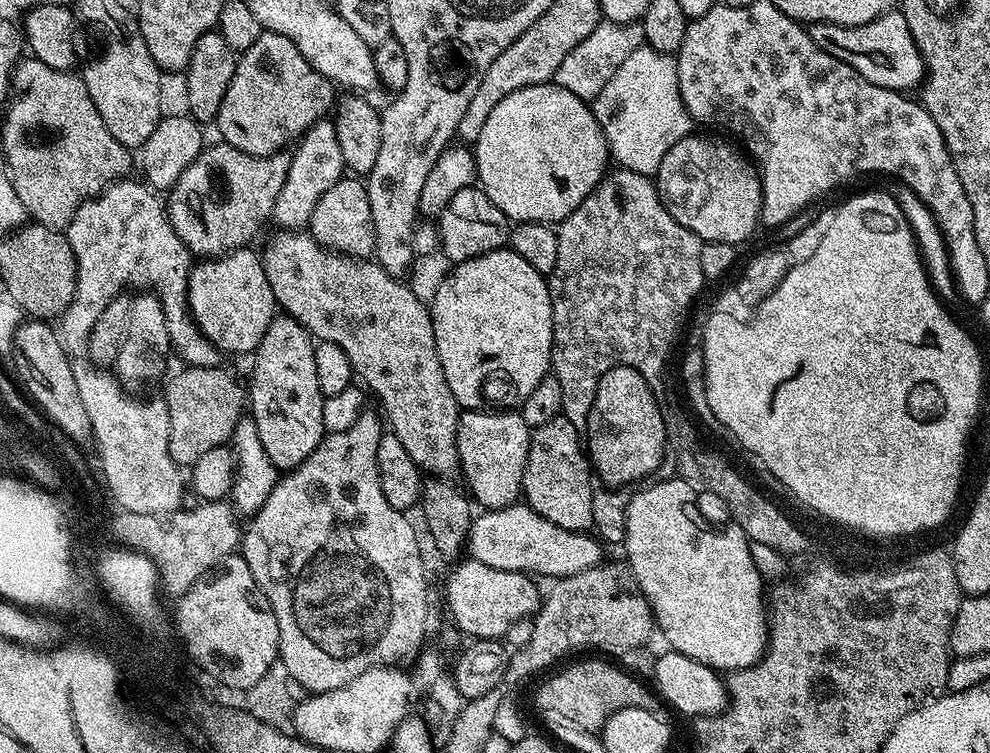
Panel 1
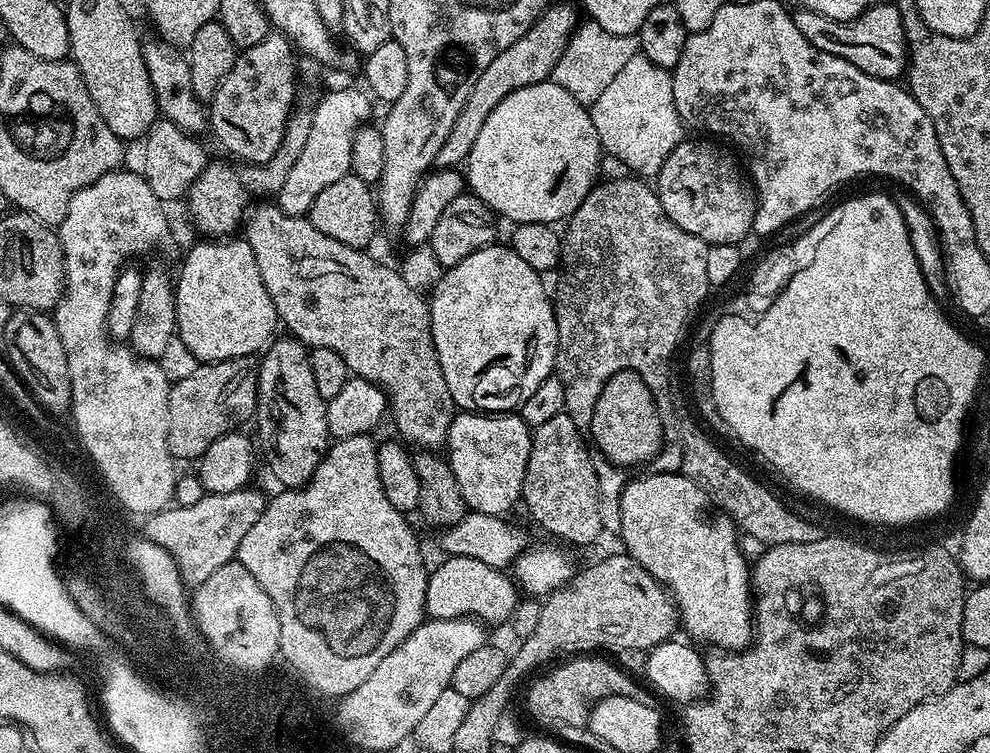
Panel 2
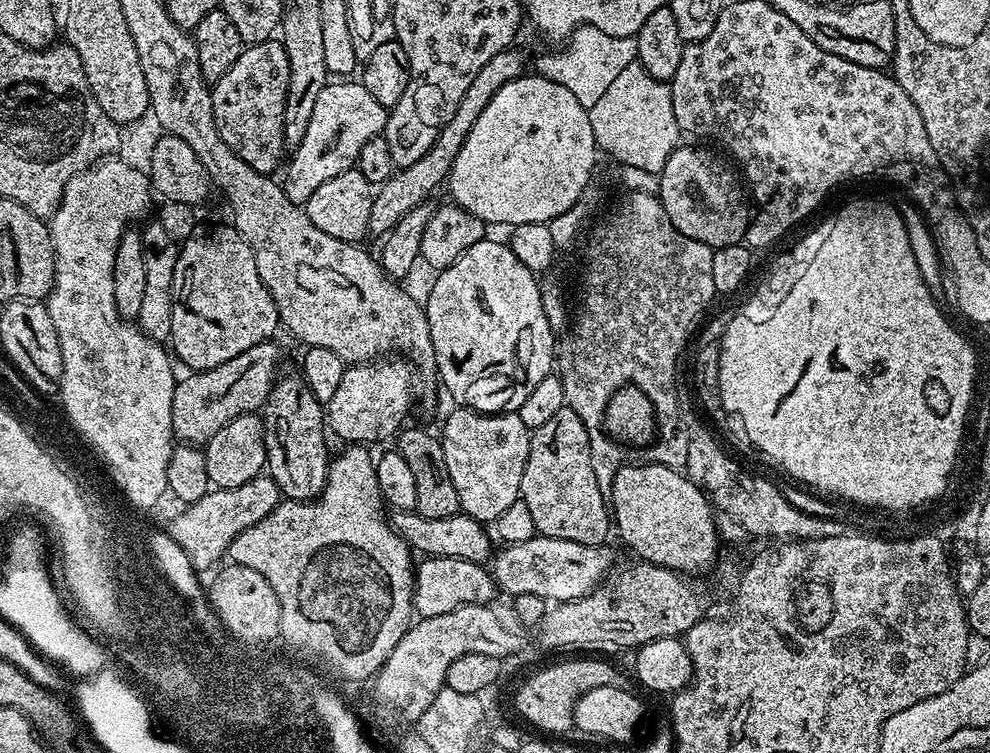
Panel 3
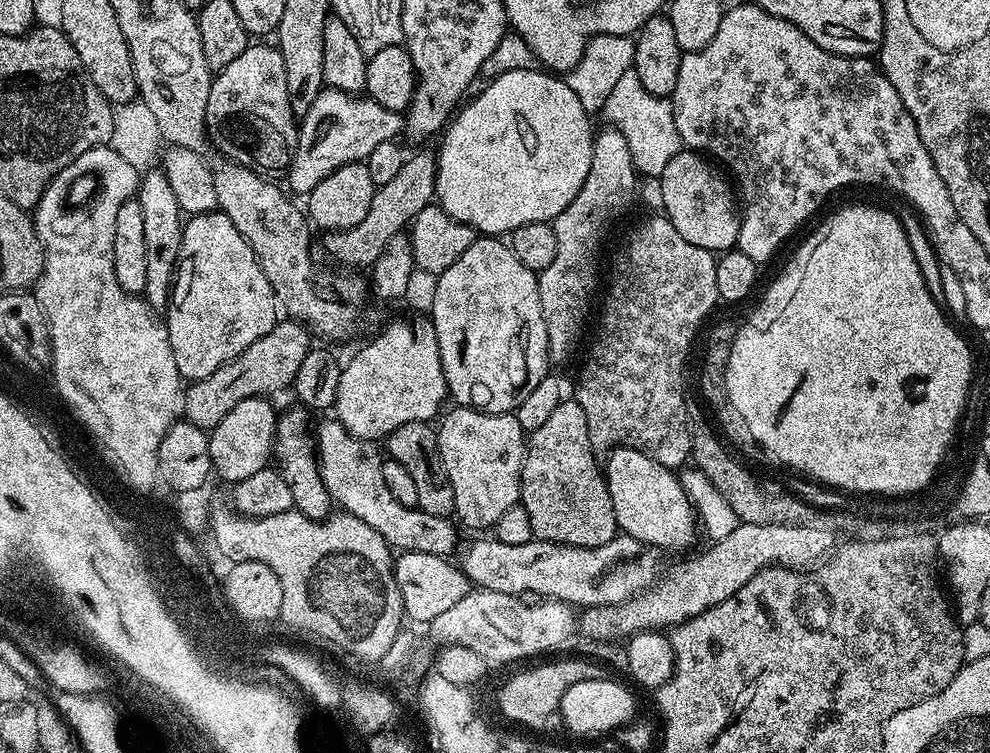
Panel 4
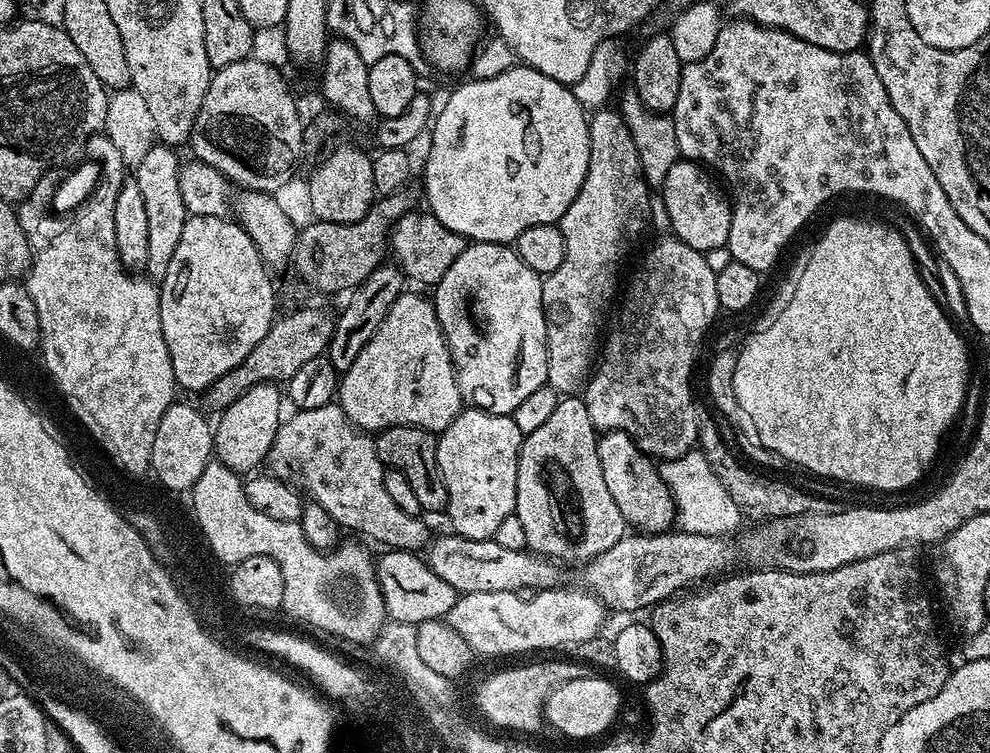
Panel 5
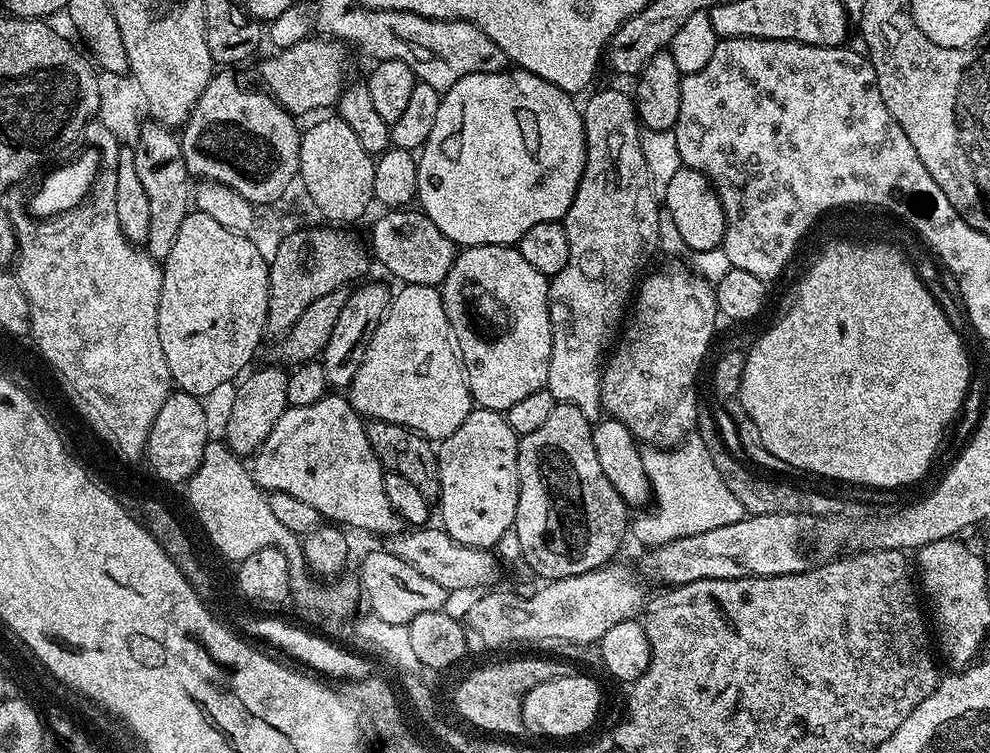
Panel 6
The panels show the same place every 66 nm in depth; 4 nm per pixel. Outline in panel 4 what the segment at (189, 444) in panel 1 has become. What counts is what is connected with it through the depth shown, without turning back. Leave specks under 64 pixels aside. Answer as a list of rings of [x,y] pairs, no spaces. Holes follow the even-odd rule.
[[[291,318],[281,319],[270,334],[258,338],[254,346],[250,346],[238,358],[226,362],[214,374],[201,380],[191,381],[182,392],[183,419],[195,428],[211,430],[242,402],[251,396],[267,397],[268,392],[280,392],[283,388],[291,389],[296,382],[298,366],[302,366],[308,349],[313,347],[314,336],[301,321]]]

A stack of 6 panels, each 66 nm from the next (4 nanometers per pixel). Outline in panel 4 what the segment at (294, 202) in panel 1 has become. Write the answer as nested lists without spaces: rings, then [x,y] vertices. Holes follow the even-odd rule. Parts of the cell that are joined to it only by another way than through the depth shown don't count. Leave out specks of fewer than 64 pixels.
[[[325,87],[299,121],[296,153],[291,166],[286,169],[287,187],[292,187],[300,198],[307,197],[314,186],[322,182],[322,178],[347,164],[367,161],[374,149],[382,146],[382,142],[396,140],[399,132],[403,133],[405,128],[406,120],[401,113],[378,106],[378,102],[367,95]]]

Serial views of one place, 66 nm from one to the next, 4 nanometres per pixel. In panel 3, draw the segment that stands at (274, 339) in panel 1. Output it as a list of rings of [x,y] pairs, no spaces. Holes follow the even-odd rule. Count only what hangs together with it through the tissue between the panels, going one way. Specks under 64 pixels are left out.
[[[281,375],[273,384],[268,400],[264,403],[262,419],[268,459],[266,472],[280,488],[281,497],[284,500],[305,502],[315,500],[326,486],[330,463],[325,405],[320,404],[318,398],[314,398],[303,375]]]

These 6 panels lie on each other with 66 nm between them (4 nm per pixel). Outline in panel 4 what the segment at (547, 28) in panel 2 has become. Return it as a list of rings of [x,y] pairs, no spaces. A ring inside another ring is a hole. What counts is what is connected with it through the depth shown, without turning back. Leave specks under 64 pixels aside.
[[[435,151],[409,155],[397,176],[391,182],[377,187],[370,202],[370,210],[366,210],[366,218],[362,218],[358,226],[341,232],[324,232],[322,238],[329,258],[345,264],[348,267],[345,269],[348,270],[371,269],[372,264],[378,262],[378,254],[386,250],[386,242],[401,235],[411,225],[413,218],[428,204],[433,203],[436,195],[436,157]]]

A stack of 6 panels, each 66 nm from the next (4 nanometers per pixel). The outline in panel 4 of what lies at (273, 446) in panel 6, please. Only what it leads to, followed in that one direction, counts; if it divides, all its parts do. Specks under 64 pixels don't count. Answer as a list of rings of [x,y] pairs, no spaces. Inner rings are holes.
[[[329,418],[321,426],[320,433],[315,433],[314,443],[322,482],[328,497],[339,511],[348,512],[354,518],[366,522],[370,530],[378,530],[388,547],[397,553],[417,552],[448,558],[452,551],[457,551],[457,525],[449,517],[426,514],[418,507],[407,508],[394,498],[394,494],[390,494],[380,469],[382,452],[376,449],[379,447],[375,443],[354,438],[335,418]]]

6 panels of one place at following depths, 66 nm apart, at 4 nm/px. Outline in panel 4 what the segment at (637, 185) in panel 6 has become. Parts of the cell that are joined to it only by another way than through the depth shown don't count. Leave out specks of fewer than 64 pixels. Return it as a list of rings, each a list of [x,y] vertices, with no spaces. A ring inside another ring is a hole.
[[[611,126],[595,133],[592,141],[590,174],[582,182],[582,190],[550,221],[554,238],[558,238],[558,254],[546,270],[538,273],[538,302],[542,302],[542,322],[546,322],[548,359],[553,365],[564,364],[572,356],[580,331],[584,328],[584,311],[588,308],[588,295],[596,288],[596,252],[604,231],[619,216],[624,216],[636,200],[638,173],[630,158],[630,148],[618,130]]]

